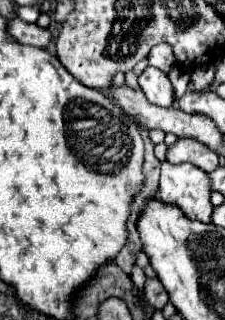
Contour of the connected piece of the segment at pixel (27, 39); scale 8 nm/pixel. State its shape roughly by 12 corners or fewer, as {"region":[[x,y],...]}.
{"region":[[22,22],[22,44],[46,48],[50,32]]}

